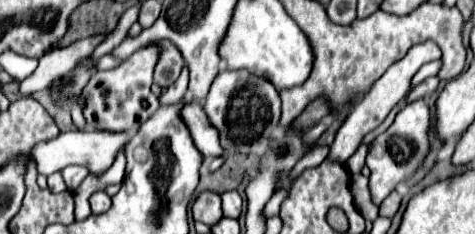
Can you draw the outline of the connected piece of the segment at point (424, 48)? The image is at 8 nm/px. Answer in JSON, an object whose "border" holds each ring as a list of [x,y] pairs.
{"border":[[[421,43],[421,45],[411,47],[409,53],[407,53],[401,61],[393,63],[393,67],[371,87],[371,91],[369,91],[363,99],[359,99],[359,101],[353,105],[353,111],[349,111],[349,115],[345,117],[345,123],[339,127],[339,131],[337,131],[337,135],[335,135],[333,145],[329,147],[329,157],[327,157],[327,159],[345,165],[347,159],[359,149],[363,137],[365,137],[369,131],[377,129],[377,127],[383,123],[383,119],[389,115],[389,111],[409,93],[411,77],[419,71],[419,67],[425,65],[425,63],[429,63],[429,61],[435,61],[435,59],[439,59],[439,47],[437,47],[435,43]]]}

